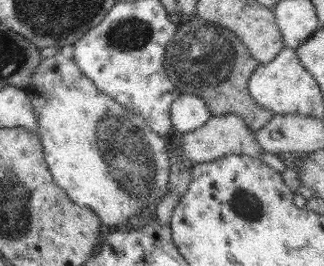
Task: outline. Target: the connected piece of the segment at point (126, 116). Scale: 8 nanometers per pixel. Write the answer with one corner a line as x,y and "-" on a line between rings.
57,52
43,59
35,68
26,89
31,107
35,109
39,128
36,133
43,145
44,159
55,183
78,206
89,208
108,229
119,229
146,218
168,193
170,161
168,138
153,132
141,116
133,114
118,102
101,92
85,76
74,59

